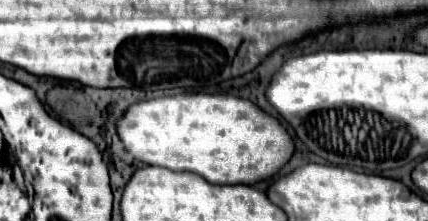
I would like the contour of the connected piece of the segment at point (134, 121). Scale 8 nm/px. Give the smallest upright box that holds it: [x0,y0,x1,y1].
[117,94,295,184]

